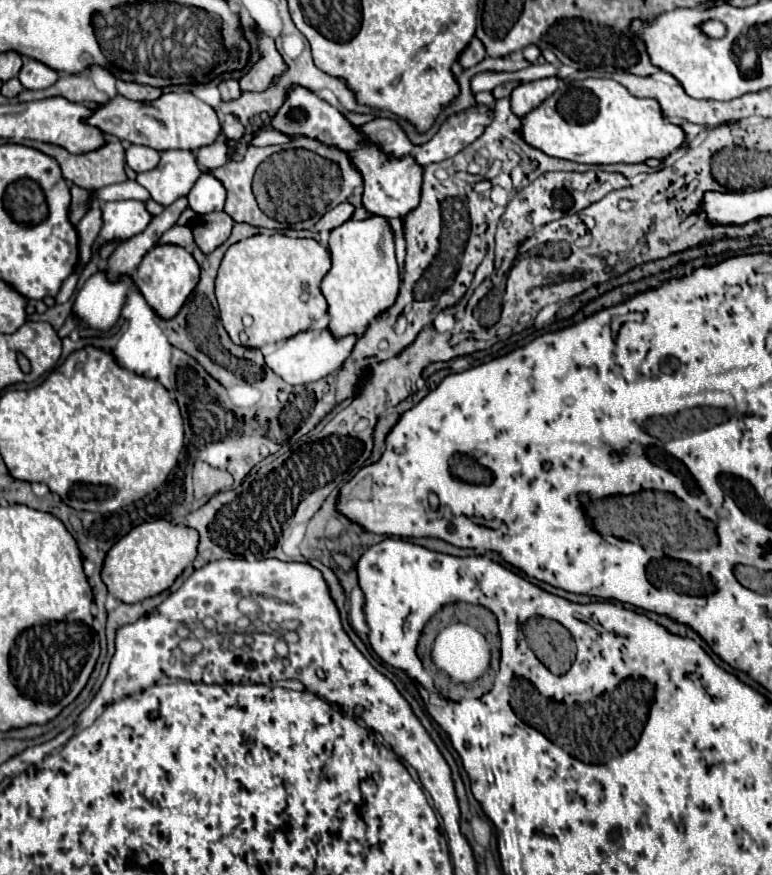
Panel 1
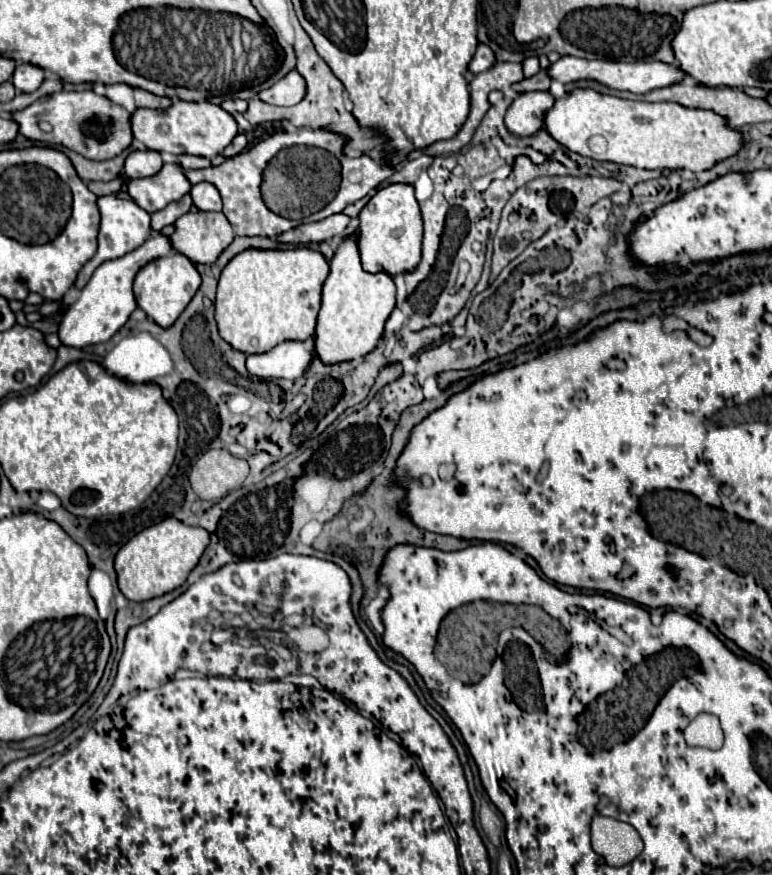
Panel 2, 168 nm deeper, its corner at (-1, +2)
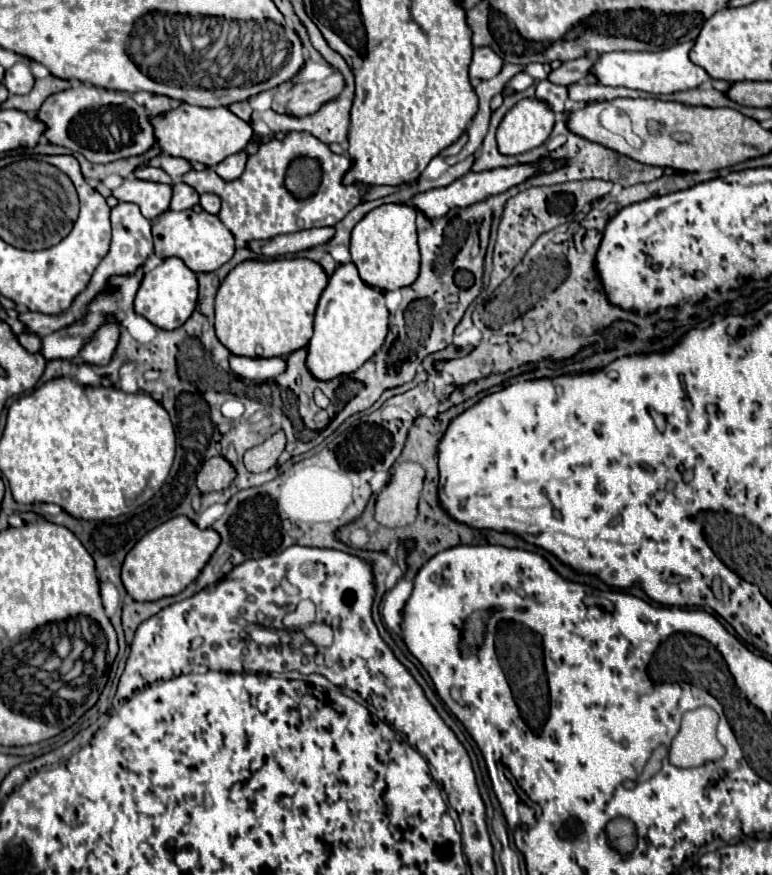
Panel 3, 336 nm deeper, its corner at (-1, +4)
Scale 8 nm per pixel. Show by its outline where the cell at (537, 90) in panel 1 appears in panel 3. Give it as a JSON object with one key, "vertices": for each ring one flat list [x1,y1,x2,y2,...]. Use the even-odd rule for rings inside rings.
{"vertices":[[538,98,520,100,500,122,496,140,498,150,506,156,516,156,538,148,546,142,554,126,554,112]]}

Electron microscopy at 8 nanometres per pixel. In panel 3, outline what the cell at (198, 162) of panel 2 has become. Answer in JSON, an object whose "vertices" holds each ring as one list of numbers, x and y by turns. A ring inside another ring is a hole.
{"vertices":[[160,154,160,156,152,158,148,164,156,166,156,168,162,168,170,176,182,176,182,174,186,174,192,168,188,160,174,158,174,156,168,156,168,154]]}

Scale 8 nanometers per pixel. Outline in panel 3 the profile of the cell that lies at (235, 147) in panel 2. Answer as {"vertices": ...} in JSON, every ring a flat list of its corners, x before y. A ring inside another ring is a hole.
{"vertices":[[238,152,238,154,234,154,234,156,228,156,224,162,220,162,220,164,214,168,214,172,216,172,222,180,232,182,232,180,236,180,236,178,242,176,244,166,246,166,246,152]]}

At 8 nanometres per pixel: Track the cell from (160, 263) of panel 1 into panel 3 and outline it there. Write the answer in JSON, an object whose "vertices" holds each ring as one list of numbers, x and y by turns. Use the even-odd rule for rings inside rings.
{"vertices":[[166,258,160,266,144,274,134,298,134,312,144,316,156,328,174,330,174,328,180,328,194,312,196,296,198,296,196,274,180,258]]}

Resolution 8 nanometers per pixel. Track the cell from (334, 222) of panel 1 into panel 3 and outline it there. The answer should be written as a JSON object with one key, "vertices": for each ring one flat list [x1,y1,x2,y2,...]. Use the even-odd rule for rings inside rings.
{"vertices":[[312,228,312,230,294,232,294,234,274,236,268,240,252,240,246,244,246,248,258,256,278,258,284,254,296,254,300,250,308,250,308,248,326,244,332,236,334,236,334,228]]}

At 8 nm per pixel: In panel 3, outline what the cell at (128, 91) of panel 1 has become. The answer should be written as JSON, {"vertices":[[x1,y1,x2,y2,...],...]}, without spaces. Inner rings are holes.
{"vertices":[[152,96,152,100,146,102,146,110,148,110,148,114,152,118,162,116,162,114,166,114,166,112,170,112,170,110,174,110,178,106,180,106,180,102,178,100,172,100,168,96]]}

